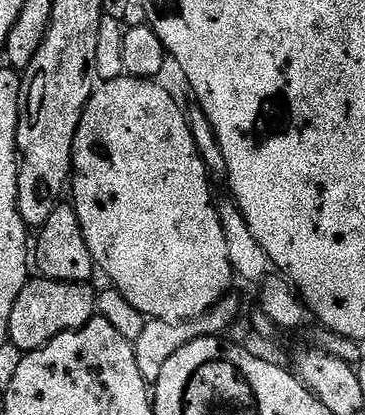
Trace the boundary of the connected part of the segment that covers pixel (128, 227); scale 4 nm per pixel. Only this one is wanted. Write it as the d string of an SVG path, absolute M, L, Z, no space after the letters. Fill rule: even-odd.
M124 76L115 78L112 82L96 85L91 98L87 101L87 107L83 109L81 124L73 140L71 153L73 173L69 179L69 194L75 197L73 205L77 212L77 220L81 220L81 232L85 236L85 244L89 244L91 259L94 260L96 267L107 273L107 278L111 281L108 283L119 290L121 296L125 296L125 300L129 300L129 304L133 304L133 308L137 308L137 312L141 312L144 318L169 322L187 322L201 316L228 293L227 285L230 284L231 278L233 279L229 246L225 244L225 232L221 228L217 198L211 195L213 182L198 152L197 144L194 143L188 115L179 105L173 95L165 92L155 81L145 78Z

